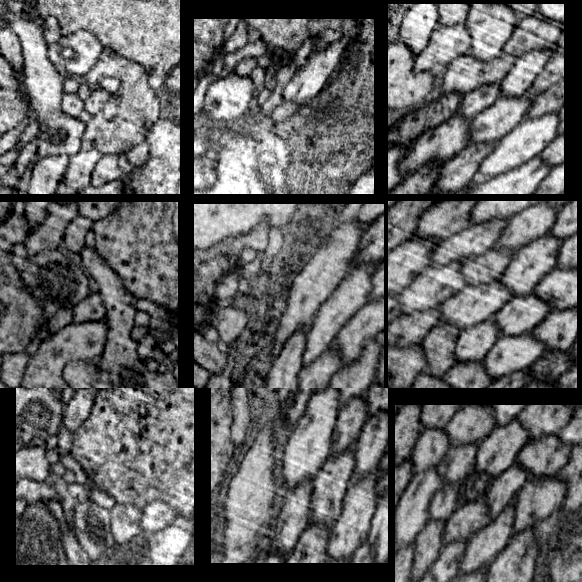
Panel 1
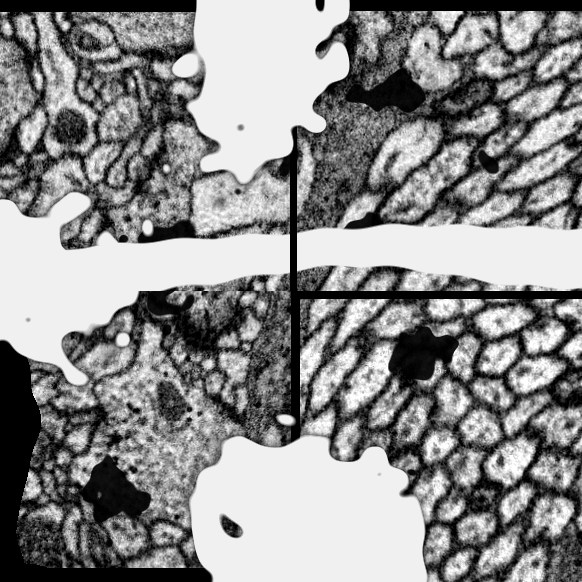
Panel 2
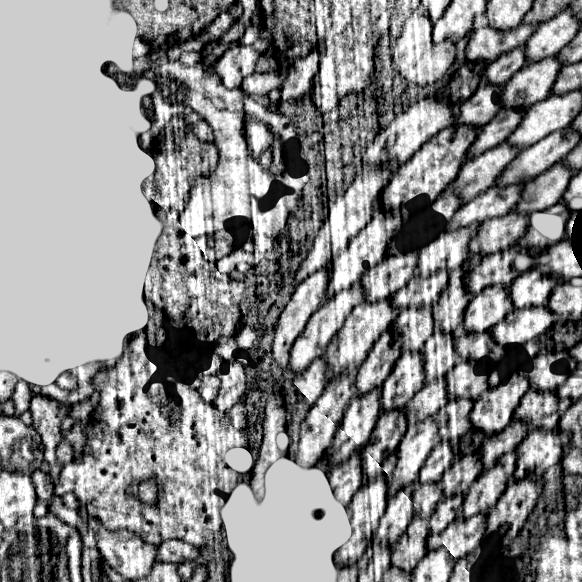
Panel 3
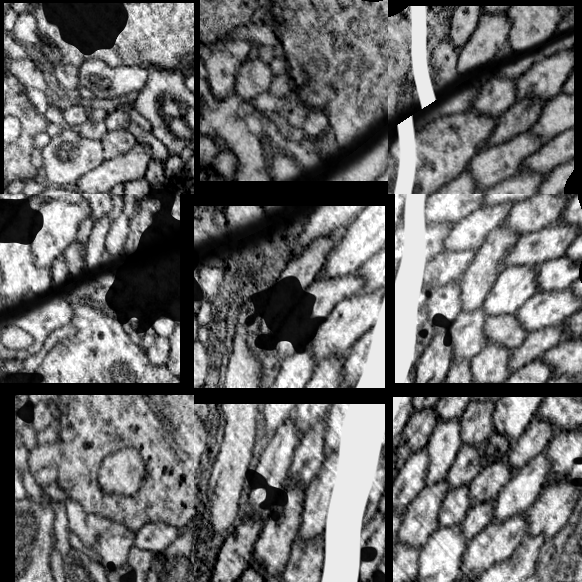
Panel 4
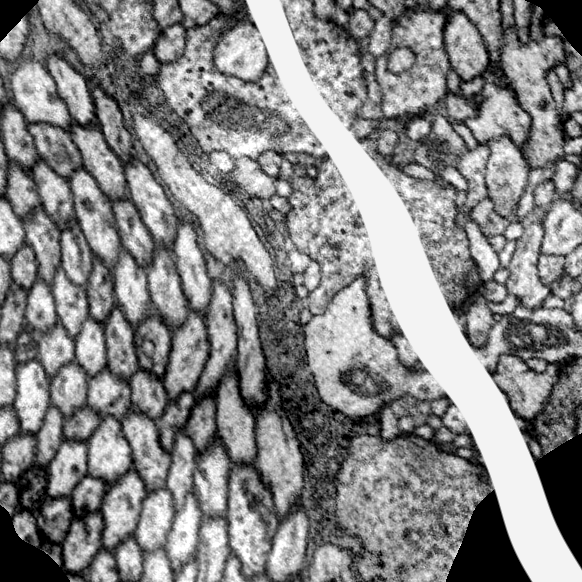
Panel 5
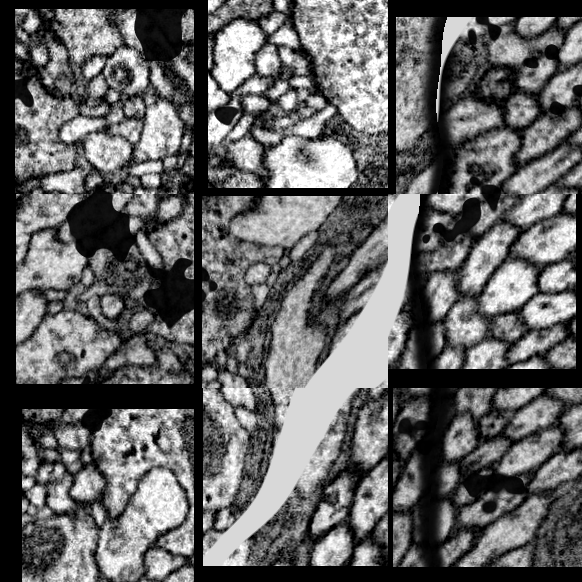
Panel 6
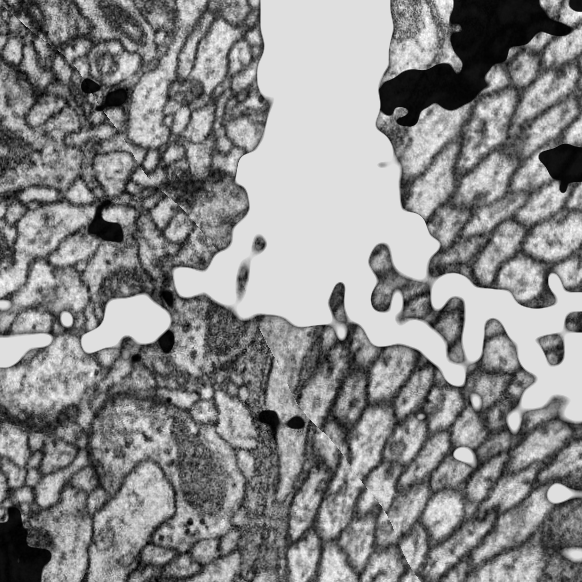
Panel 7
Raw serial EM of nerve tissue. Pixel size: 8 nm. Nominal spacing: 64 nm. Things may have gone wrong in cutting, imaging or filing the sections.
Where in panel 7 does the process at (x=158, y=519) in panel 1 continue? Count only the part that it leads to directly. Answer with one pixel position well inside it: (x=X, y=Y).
(x=204, y=552)

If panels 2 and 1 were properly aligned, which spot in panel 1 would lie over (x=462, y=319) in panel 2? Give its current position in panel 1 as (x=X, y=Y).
(x=447, y=299)

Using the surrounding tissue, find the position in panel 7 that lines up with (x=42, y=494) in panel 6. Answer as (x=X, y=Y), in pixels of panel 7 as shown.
(x=36, y=491)

